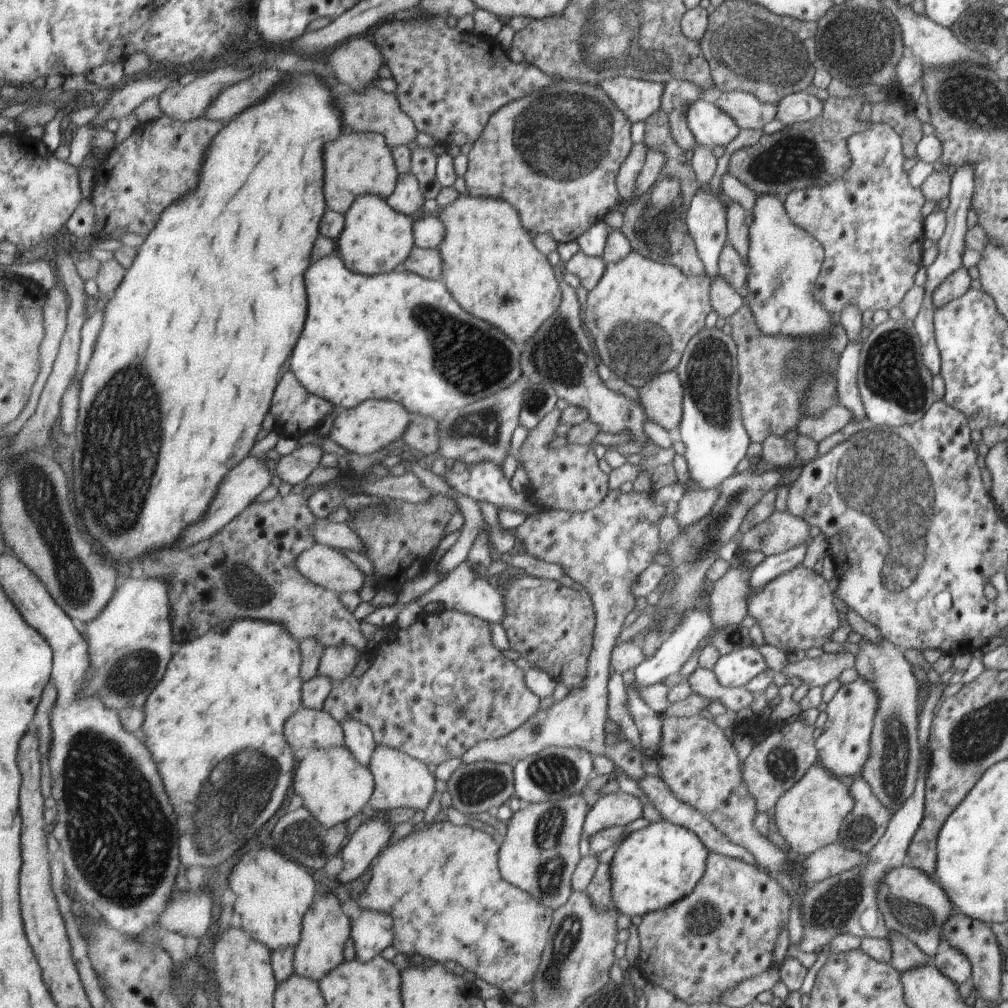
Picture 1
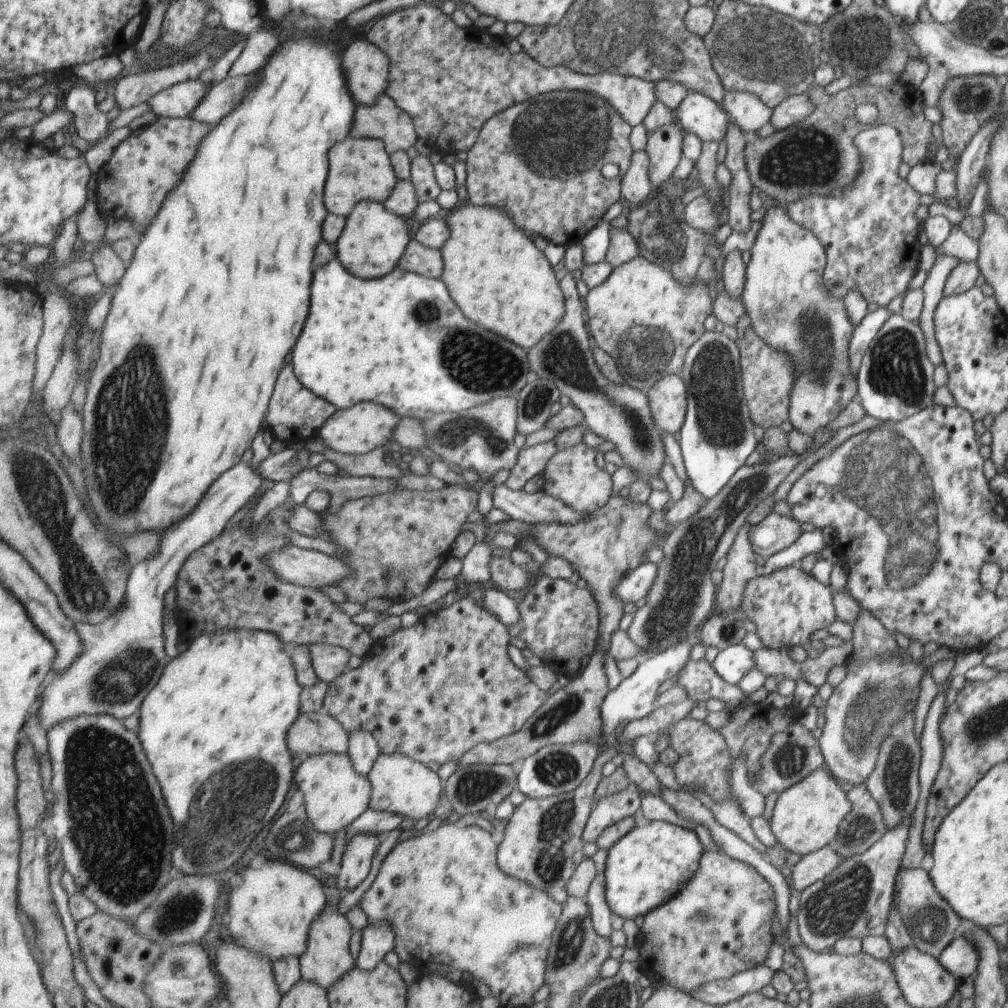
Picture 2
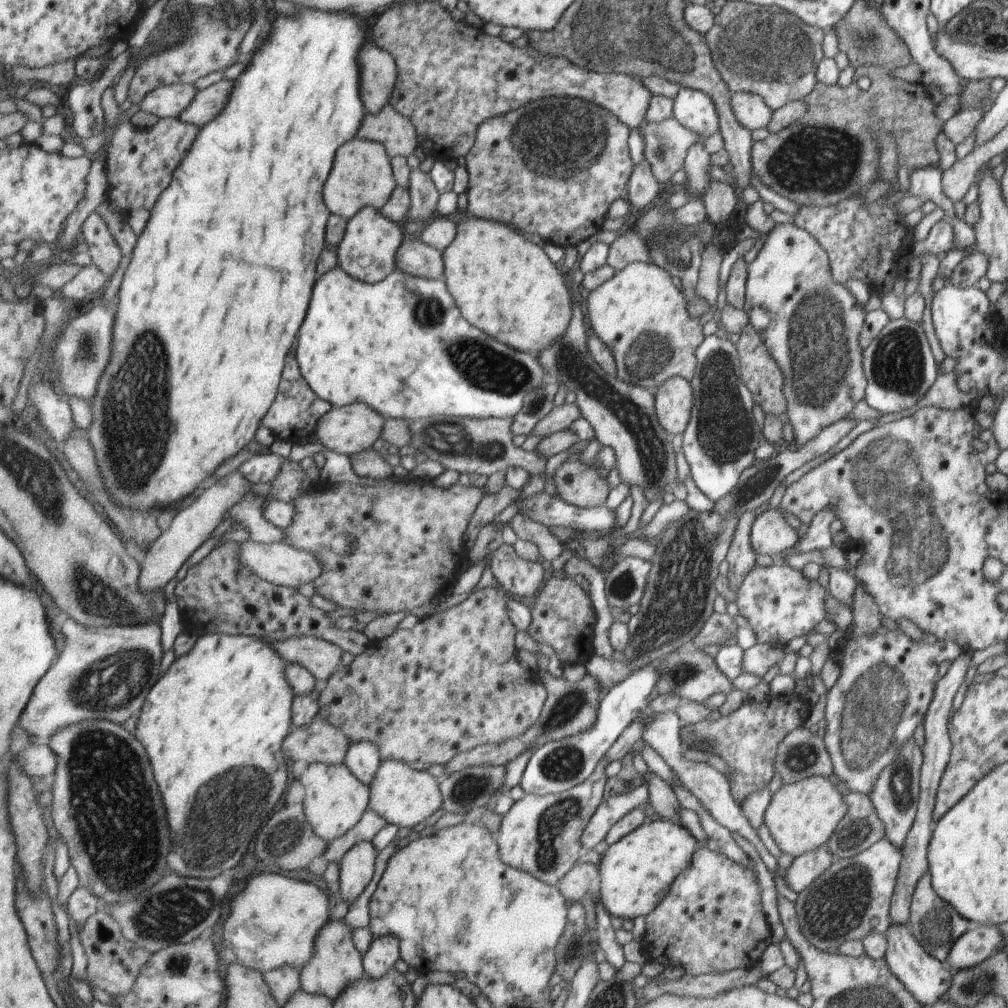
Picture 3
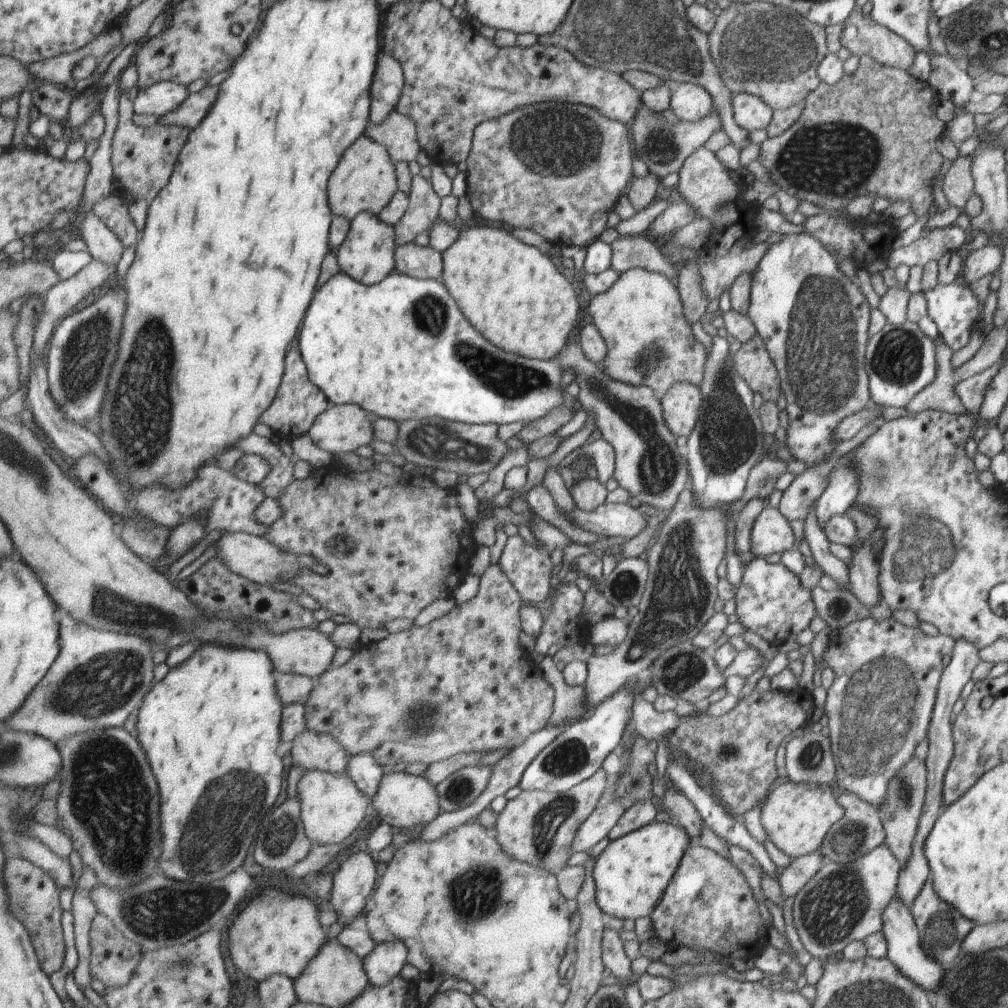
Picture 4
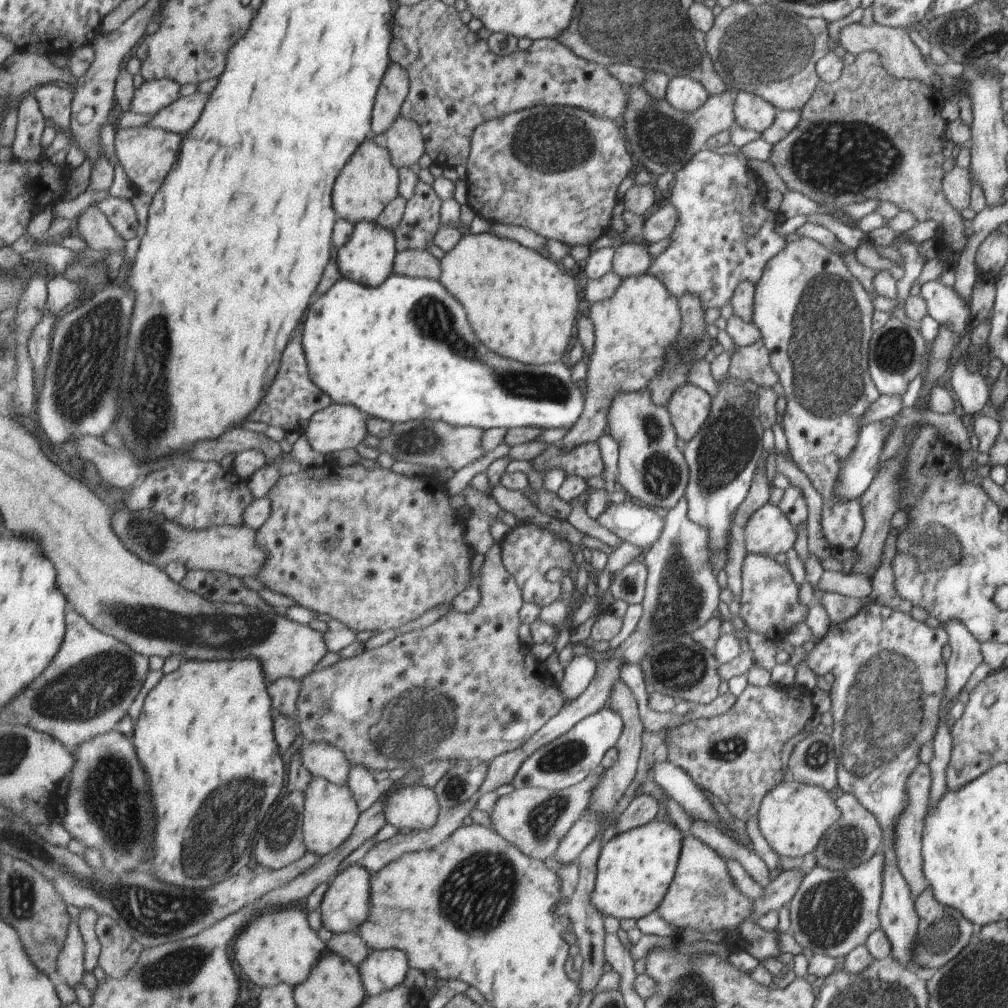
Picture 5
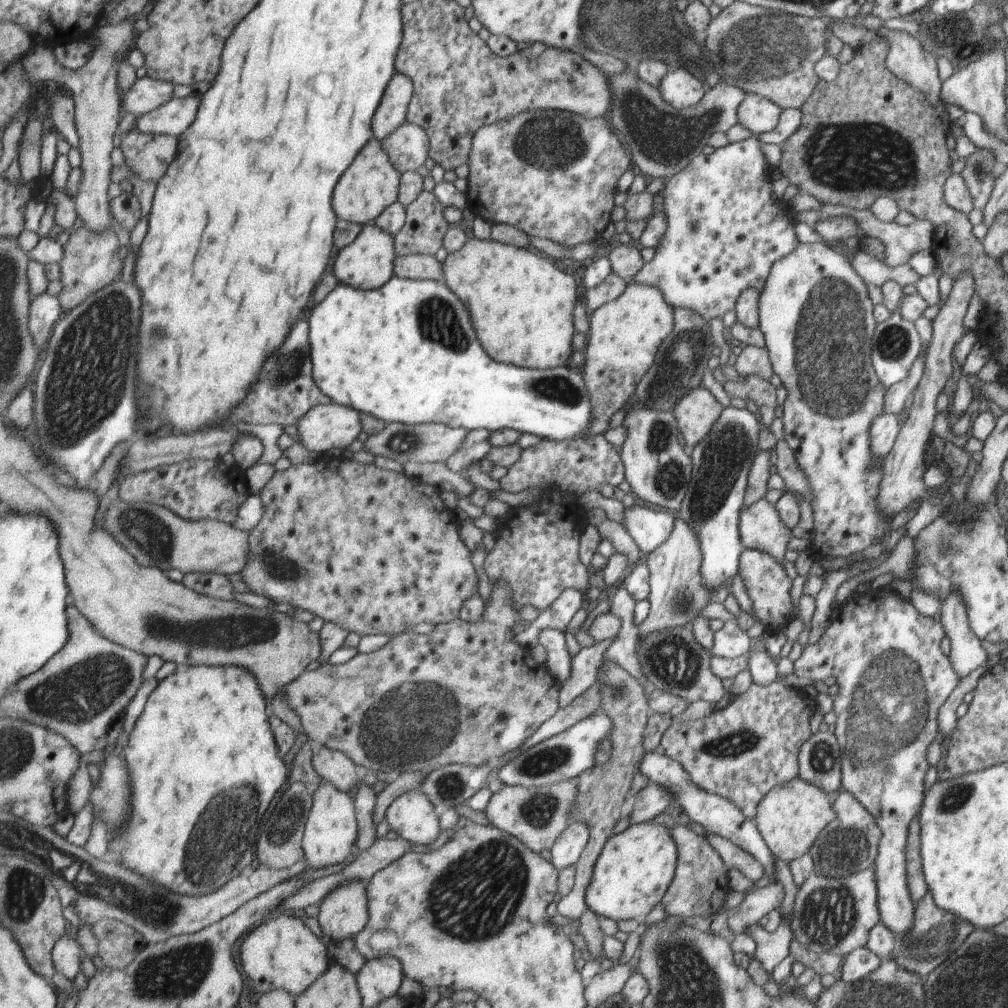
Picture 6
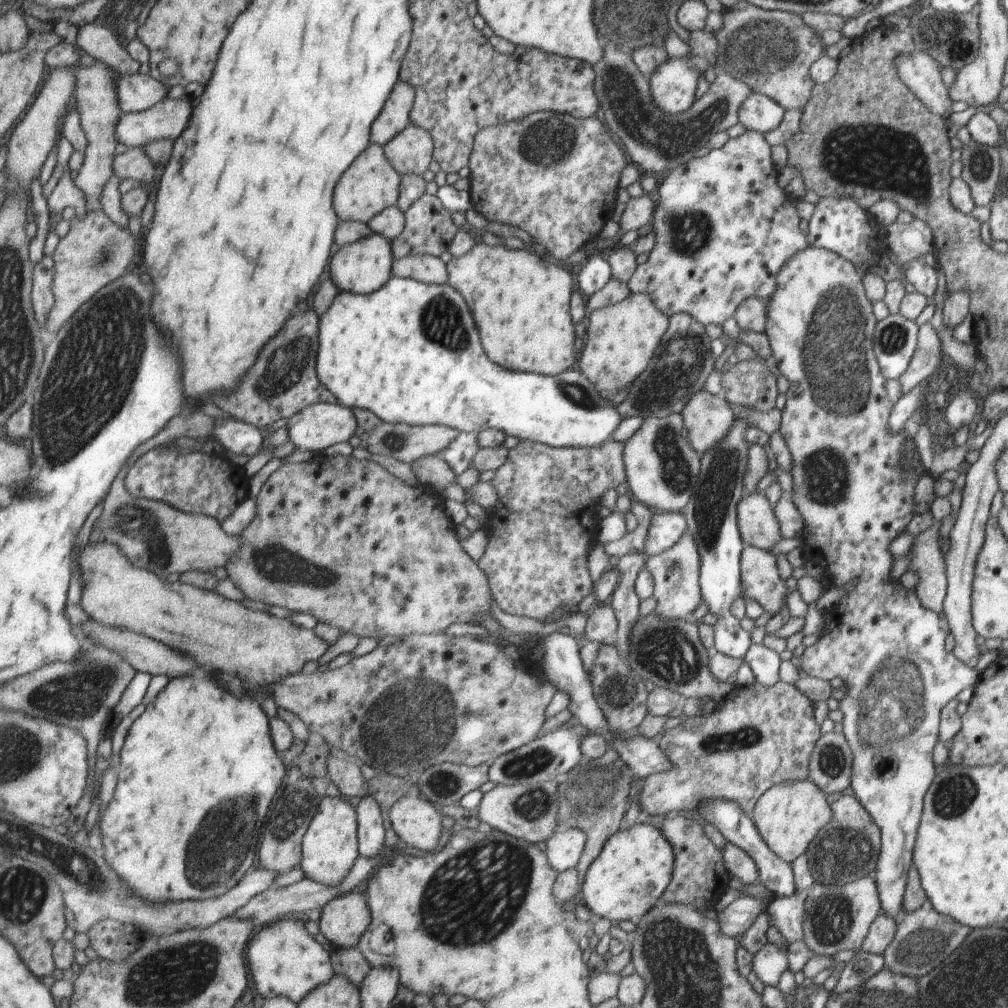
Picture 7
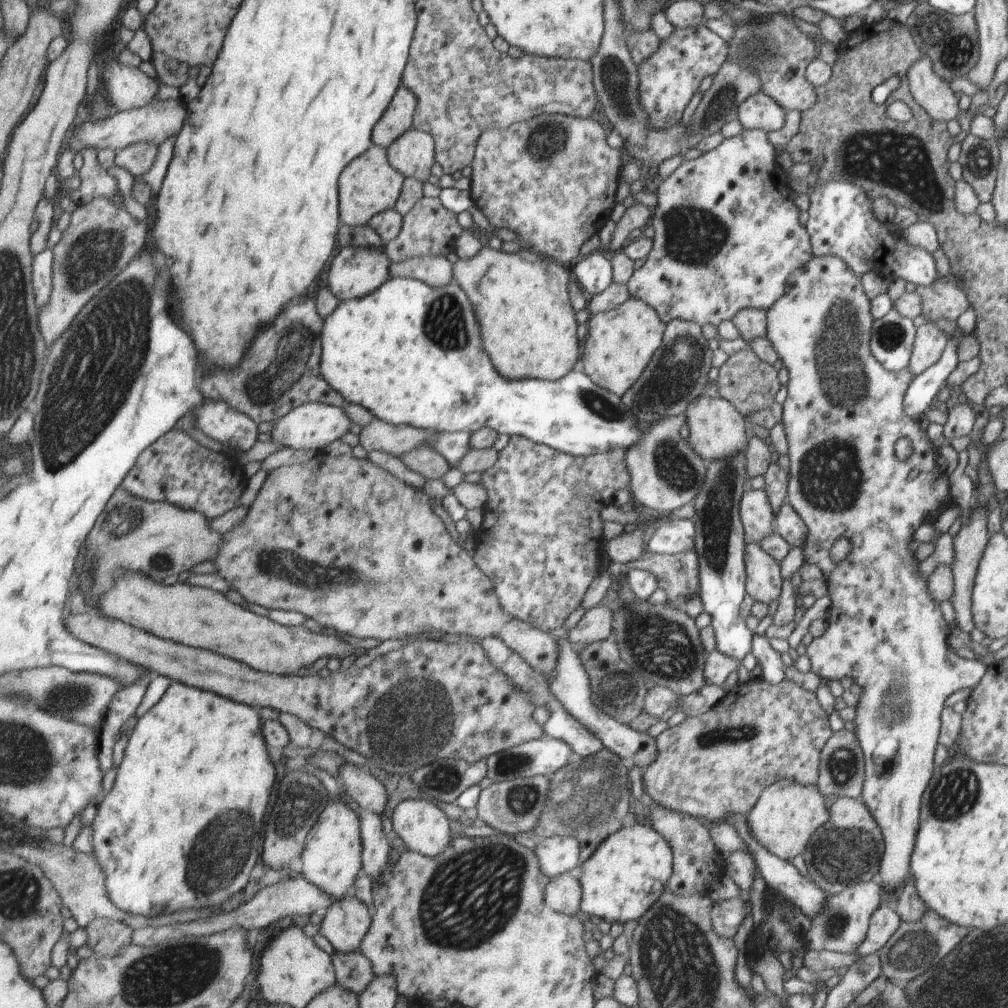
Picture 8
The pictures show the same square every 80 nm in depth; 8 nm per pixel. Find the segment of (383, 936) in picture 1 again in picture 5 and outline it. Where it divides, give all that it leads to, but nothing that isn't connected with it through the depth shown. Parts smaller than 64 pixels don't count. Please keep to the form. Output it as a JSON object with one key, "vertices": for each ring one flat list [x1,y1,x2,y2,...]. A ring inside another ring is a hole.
{"vertices":[[399,948,372,951,360,966,363,988,366,989,367,997,375,998,402,984,407,970,409,970,407,952]]}

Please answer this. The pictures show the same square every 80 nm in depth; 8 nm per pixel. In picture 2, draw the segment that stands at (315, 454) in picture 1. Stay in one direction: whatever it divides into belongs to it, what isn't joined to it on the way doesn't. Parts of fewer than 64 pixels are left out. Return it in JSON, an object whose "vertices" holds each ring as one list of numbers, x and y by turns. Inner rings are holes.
{"vertices":[[306,446,302,449,285,448,280,453,269,455,263,462,255,467,263,478,273,482,289,482,293,476,301,474,305,468,309,468,311,450]]}

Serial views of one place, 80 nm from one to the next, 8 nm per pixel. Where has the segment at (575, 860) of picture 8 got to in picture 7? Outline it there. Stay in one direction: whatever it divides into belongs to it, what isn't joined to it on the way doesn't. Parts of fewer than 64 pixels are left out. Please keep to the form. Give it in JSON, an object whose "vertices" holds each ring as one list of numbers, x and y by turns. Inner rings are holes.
{"vertices":[[577,826,558,829,547,841,548,859,551,866,561,871,577,866,586,844,586,833]]}

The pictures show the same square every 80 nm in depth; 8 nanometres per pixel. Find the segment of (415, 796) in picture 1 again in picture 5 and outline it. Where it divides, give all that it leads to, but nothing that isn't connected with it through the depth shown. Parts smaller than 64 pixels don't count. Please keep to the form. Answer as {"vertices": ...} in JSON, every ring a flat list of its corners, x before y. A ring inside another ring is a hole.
{"vertices":[[397,786,387,792,385,813,387,823,397,829,430,832,438,826,441,812,434,788,419,786]]}

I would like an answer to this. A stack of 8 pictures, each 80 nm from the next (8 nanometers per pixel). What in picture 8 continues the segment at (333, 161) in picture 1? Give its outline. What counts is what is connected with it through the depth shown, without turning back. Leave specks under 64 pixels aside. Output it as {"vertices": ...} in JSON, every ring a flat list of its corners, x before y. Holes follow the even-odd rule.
{"vertices":[[379,145,371,146,347,172,343,172,343,180,339,182,342,225,367,225,376,214,395,209,405,182,406,176,390,163,388,150]]}

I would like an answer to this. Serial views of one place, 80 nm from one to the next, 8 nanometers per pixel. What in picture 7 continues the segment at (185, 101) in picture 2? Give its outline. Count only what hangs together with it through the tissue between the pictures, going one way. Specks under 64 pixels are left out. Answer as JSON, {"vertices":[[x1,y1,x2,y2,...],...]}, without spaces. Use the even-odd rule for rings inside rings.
{"vertices":[[150,74,118,77,117,92,123,114,149,110,162,103,171,88]]}

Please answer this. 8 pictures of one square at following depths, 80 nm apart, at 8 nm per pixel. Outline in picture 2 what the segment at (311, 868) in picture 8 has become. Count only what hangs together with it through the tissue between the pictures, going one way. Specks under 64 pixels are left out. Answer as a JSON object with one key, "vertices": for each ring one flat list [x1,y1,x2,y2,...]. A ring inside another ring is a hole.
{"vertices":[[323,753,307,757,299,767,295,775,298,789,304,795,304,804,311,822,318,828,319,832,333,833,343,830,345,826,351,828,355,822,369,807,374,794,374,786,369,776,357,772,350,754]]}

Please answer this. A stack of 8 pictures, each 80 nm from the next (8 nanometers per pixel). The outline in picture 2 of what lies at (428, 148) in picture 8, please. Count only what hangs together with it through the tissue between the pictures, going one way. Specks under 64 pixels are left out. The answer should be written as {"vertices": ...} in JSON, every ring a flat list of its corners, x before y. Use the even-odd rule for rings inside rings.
{"vertices":[[387,92,379,95,372,105,357,104,351,136,381,139,391,155,409,150,420,138,414,118]]}

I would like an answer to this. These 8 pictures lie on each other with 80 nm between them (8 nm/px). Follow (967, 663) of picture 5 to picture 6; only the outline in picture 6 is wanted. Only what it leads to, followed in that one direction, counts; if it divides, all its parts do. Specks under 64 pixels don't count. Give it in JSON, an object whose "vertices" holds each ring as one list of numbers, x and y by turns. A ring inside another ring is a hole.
{"vertices":[[950,593,940,604,939,622,946,629,950,642,950,664,958,674,965,678,979,665,985,664,986,652,980,640,971,632,965,614,962,594]]}

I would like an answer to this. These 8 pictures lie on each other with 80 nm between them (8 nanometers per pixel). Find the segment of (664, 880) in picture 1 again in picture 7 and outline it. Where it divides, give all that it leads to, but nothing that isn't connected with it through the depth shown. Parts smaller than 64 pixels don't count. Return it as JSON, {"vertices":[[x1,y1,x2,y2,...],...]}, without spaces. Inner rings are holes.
{"vertices":[[634,823,607,839,605,846,599,851,598,858,587,867,581,886,582,902,594,918,607,918,612,924,620,920,640,920,661,899,672,875,673,861,672,846,659,829,649,824]]}

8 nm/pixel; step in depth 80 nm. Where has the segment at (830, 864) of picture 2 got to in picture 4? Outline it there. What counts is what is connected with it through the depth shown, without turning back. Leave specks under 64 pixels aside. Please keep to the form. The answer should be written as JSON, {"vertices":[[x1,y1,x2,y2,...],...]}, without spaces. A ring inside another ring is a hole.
{"vertices":[[819,850,791,859,779,875,778,885,782,895,785,898,796,895,803,888,803,885,820,869,823,862,825,862,825,858,822,858]]}

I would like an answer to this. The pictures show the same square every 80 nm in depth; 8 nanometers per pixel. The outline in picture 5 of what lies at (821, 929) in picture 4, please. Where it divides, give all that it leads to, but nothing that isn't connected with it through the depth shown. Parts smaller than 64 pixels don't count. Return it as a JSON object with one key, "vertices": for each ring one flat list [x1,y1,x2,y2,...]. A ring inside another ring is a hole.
{"vertices":[[875,852,865,864,847,870,829,870,815,865,799,882,789,907,788,933,808,954,825,954,841,959,849,950,863,946,867,936,879,927,883,852]]}

